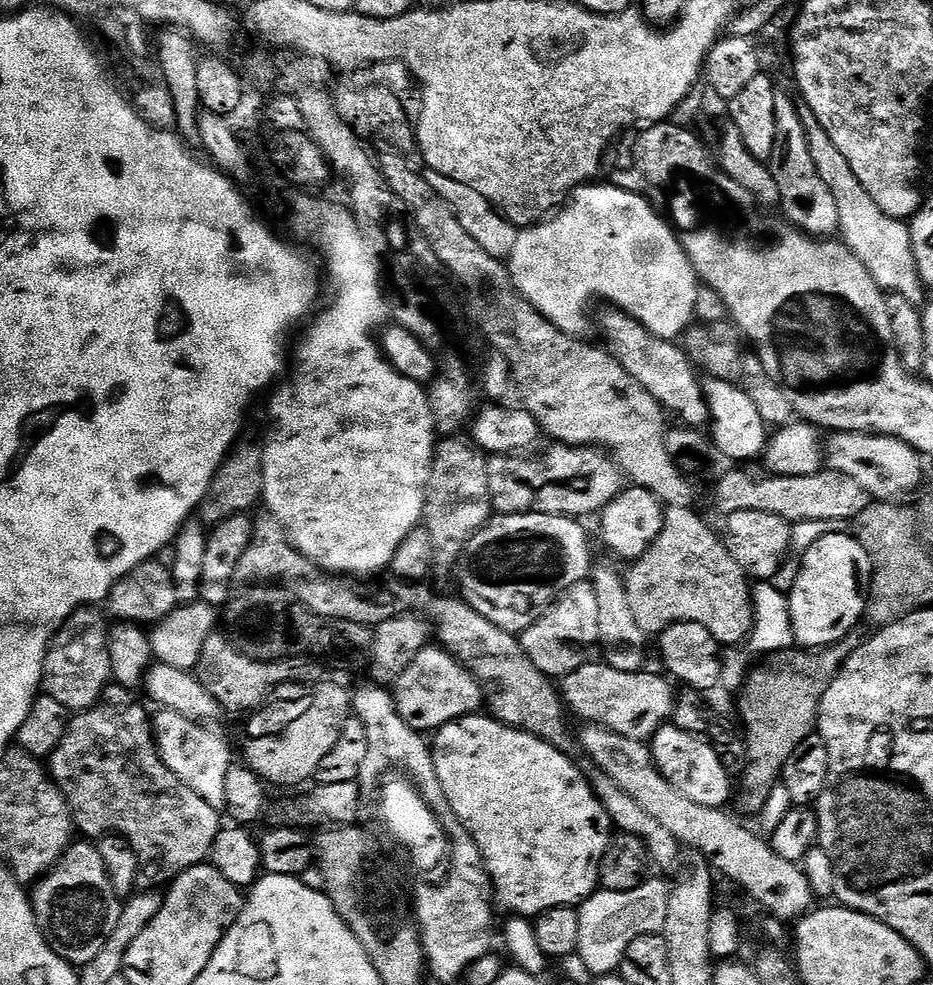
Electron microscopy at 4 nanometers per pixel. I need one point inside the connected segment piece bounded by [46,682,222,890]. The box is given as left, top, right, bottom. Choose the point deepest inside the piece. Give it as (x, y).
(107, 765)

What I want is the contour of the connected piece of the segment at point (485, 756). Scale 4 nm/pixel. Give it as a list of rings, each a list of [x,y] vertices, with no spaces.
[[[473,714],[464,716],[460,720],[451,720],[446,726],[436,729],[434,739],[430,744],[434,770],[438,774],[438,782],[442,786],[442,794],[446,794],[446,802],[450,812],[460,819],[460,824],[472,835],[480,856],[484,859],[484,868],[492,879],[492,888],[496,891],[494,900],[497,905],[505,908],[506,913],[513,917],[535,918],[543,912],[549,912],[555,908],[571,908],[579,906],[597,891],[600,883],[600,863],[606,854],[614,835],[614,825],[602,802],[597,798],[592,789],[589,777],[583,776],[576,769],[576,764],[571,755],[559,752],[553,744],[547,744],[545,740],[539,740],[528,732],[522,732],[518,728],[511,728],[508,724],[502,724],[499,720],[492,719],[488,714]]]

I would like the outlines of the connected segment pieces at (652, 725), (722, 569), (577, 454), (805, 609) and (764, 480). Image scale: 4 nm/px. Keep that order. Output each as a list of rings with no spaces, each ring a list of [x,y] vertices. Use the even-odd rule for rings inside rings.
[[[589,662],[562,680],[562,699],[565,709],[580,722],[599,724],[622,738],[651,741],[661,724],[671,721],[677,693],[667,675],[655,676],[649,670],[619,672],[606,662]],[[564,684],[564,688],[563,688]]]
[[[695,507],[668,508],[664,513],[662,534],[642,554],[640,560],[631,561],[627,565],[628,573],[623,573],[624,590],[630,602],[630,614],[634,614],[634,622],[642,626],[645,634],[665,632],[672,624],[690,622],[701,624],[710,630],[710,634],[721,646],[740,646],[747,641],[752,632],[752,590],[749,577],[734,562],[728,553],[721,533],[716,532],[696,513]]]
[[[570,444],[551,445],[549,452],[541,456],[537,454],[509,454],[506,456],[488,456],[488,489],[492,499],[492,507],[497,513],[509,516],[519,512],[537,512],[551,516],[571,516],[585,518],[599,513],[619,494],[622,487],[622,473],[616,467],[616,461],[607,451],[595,446],[577,448]]]
[[[848,532],[826,534],[810,546],[799,561],[796,580],[786,594],[790,606],[793,641],[801,649],[815,650],[846,638],[864,619],[868,582],[872,579],[870,554]]]
[[[733,470],[719,477],[715,481],[717,510],[721,514],[754,510],[762,514],[774,514],[787,524],[794,525],[802,522],[842,522],[843,520],[851,522],[858,514],[862,514],[862,510],[866,510],[866,506],[870,503],[868,492],[862,490],[862,486],[858,486],[858,482],[854,482],[854,478],[846,478],[846,474],[821,470],[814,474],[802,474],[801,476],[763,475],[751,476],[748,472]]]

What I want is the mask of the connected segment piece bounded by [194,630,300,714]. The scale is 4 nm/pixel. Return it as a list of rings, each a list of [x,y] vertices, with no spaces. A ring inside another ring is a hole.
[[[217,630],[210,634],[210,638],[206,638],[206,646],[202,646],[202,658],[194,674],[225,713],[251,714],[275,693],[272,692],[275,688],[280,690],[299,681],[296,679],[300,676],[300,668],[296,664],[299,663],[295,659],[271,662],[252,660],[245,652],[241,652],[223,631]]]

